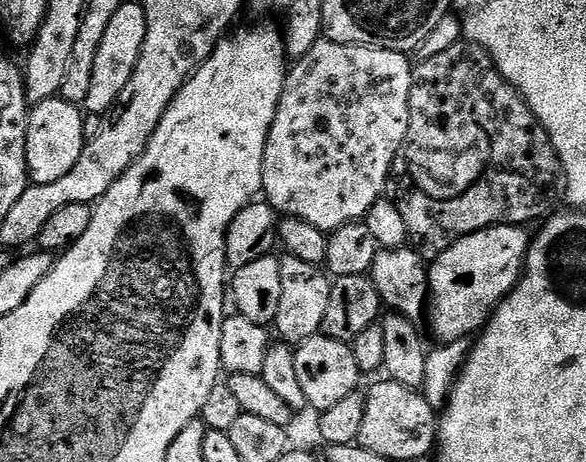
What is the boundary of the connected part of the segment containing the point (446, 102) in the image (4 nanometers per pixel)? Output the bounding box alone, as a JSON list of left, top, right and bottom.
[392,44,564,255]

